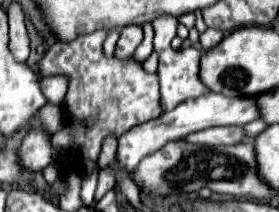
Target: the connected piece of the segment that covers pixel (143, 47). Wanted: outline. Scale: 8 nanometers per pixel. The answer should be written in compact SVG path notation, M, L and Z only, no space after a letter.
M144 24L142 28L144 28L144 40L142 40L142 44L136 48L136 52L134 52L134 58L136 58L138 62L144 62L144 60L150 56L150 52L154 50L154 48L152 48L152 38L154 38L152 24Z

